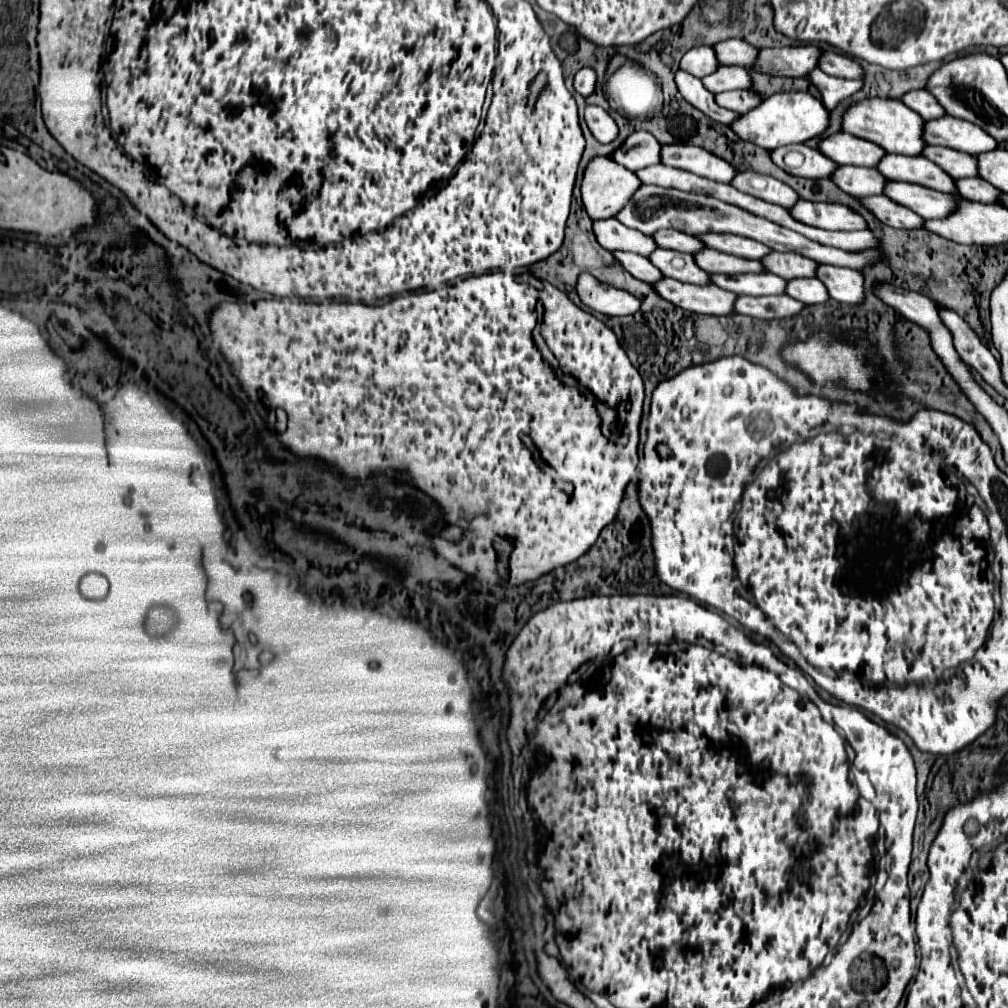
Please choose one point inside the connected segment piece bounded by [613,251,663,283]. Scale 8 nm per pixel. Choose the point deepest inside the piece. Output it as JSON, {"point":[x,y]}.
{"point":[640,267]}

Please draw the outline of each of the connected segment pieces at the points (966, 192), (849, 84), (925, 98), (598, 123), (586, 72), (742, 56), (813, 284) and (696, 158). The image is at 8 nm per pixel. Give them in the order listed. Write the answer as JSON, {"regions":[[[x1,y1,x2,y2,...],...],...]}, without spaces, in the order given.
{"regions":[[[975,177,975,179,957,179,955,187,957,187,959,195,963,195,965,199,979,201,979,203,999,203,999,189,995,189,993,185,985,183,979,177]],[[811,71,811,75,807,77,807,81,819,89,821,97,823,97,823,105,827,109,833,109,839,101,851,97,855,91,859,91,863,87,861,81,849,81,849,79,839,79,839,77,831,77,823,71]],[[919,89,919,91,907,91,907,95,903,95,899,99,903,105,911,107,913,111,917,111,925,121,929,119,939,119,945,115,945,111,941,109,941,105,935,101,935,97,925,91,925,89]],[[587,105,585,107,585,123,599,143,611,143,619,133,611,115,597,105]],[[583,67,575,73,573,77,573,89,577,93,581,93,583,97,589,97,595,89,595,71,589,69,589,67]],[[725,39,713,45,715,55,719,55,719,63,723,65,739,65,751,67,757,59,757,49,743,39]],[[811,277,811,279,791,279,787,283,787,295,805,303,805,305,825,303,827,299,821,299,821,297,829,297,825,285,819,283,819,279,815,279,815,277]],[[671,143,671,145,661,145,661,163,667,167,691,171,699,177,715,179,719,183,729,183,737,169,723,161,721,157,703,151,703,147,687,145,687,143]]]}

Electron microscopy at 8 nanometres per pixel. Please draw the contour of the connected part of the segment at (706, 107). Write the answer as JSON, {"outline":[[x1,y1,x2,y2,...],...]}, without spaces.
{"outline":[[677,71,675,85,677,85,679,93,683,95,683,99,687,99,687,103,691,103,699,111,703,111,709,119,715,119,717,123,729,125,731,121,735,121,739,117,739,113,735,113,735,111,727,111,727,109,719,107,713,99,715,95,711,91,707,91,697,77,687,75,685,71]]}

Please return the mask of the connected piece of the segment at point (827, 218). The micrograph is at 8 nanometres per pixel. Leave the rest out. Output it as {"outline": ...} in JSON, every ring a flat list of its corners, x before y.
{"outline":[[799,199,795,207,789,207,789,211,791,217,799,219,799,223,807,223,811,227,823,227,827,231,857,231,867,227,865,219,859,213,835,203,813,203]]}

